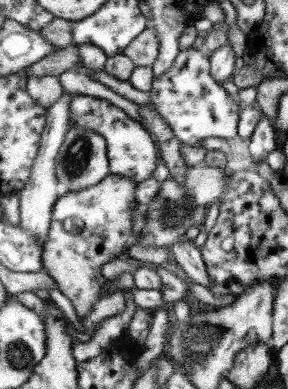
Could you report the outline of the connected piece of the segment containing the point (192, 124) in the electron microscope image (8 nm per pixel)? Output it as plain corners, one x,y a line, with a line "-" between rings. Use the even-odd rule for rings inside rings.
188,48
186,51
180,52
173,68
160,77
156,77
153,88
149,91
157,111
172,126
179,139
192,147
200,147
201,141
209,137
228,140
239,135
239,119
242,112
239,101
235,100
233,95
212,77
210,73
211,56
199,50

